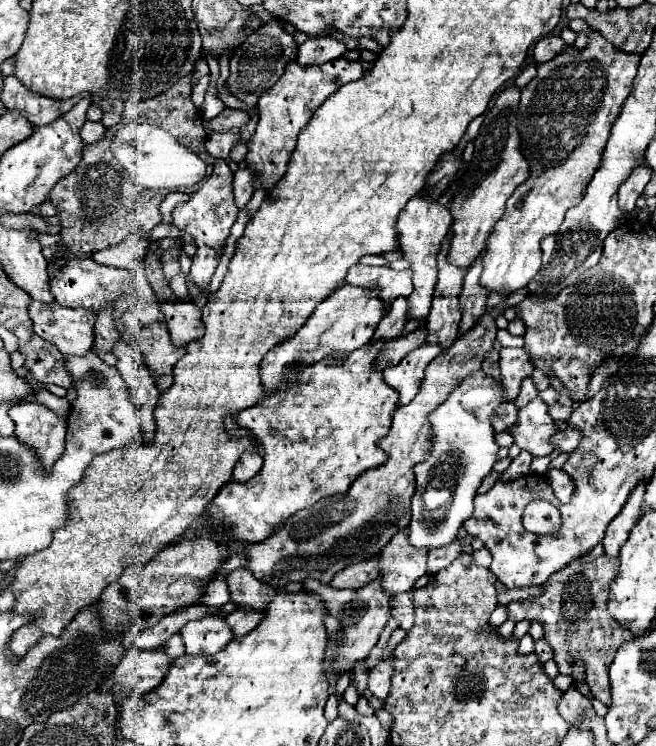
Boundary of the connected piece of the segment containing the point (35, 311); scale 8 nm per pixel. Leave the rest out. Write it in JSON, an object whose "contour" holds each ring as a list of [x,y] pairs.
{"contour":[[[30,302],[30,318],[34,322],[34,332],[54,344],[62,354],[68,356],[86,356],[92,350],[94,342],[94,312],[84,308],[64,308],[58,302],[52,302],[50,306],[44,302]]]}

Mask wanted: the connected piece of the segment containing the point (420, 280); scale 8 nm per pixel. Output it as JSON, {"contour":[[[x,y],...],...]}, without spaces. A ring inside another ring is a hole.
{"contour":[[[418,194],[416,198],[412,198],[404,206],[402,214],[398,216],[398,242],[402,242],[400,252],[404,254],[408,262],[412,262],[410,270],[412,270],[412,282],[414,282],[414,292],[406,298],[408,300],[406,320],[416,320],[418,328],[424,328],[426,318],[430,314],[430,302],[432,302],[436,272],[438,272],[436,256],[442,246],[442,240],[446,238],[446,234],[450,234],[450,226],[452,226],[452,216],[448,208],[436,200],[426,198],[424,194]]]}

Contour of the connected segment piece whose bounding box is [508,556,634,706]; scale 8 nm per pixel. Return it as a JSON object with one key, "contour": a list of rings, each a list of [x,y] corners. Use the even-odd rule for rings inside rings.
{"contour":[[[600,556],[594,562],[580,566],[580,562],[574,560],[548,578],[548,582],[544,584],[546,592],[542,596],[508,604],[508,616],[512,620],[538,620],[542,624],[544,636],[554,648],[554,660],[560,674],[570,676],[570,656],[578,656],[584,660],[588,686],[594,698],[598,698],[606,706],[610,706],[610,662],[614,660],[618,646],[634,638],[628,628],[622,628],[618,626],[618,622],[614,622],[606,608],[610,582],[618,572],[618,562],[618,558]]]}

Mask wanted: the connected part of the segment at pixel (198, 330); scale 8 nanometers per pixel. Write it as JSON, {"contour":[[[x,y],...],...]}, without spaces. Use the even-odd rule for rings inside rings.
{"contour":[[[160,302],[162,312],[166,312],[166,324],[174,346],[186,346],[194,338],[202,338],[202,310],[194,302]]]}

